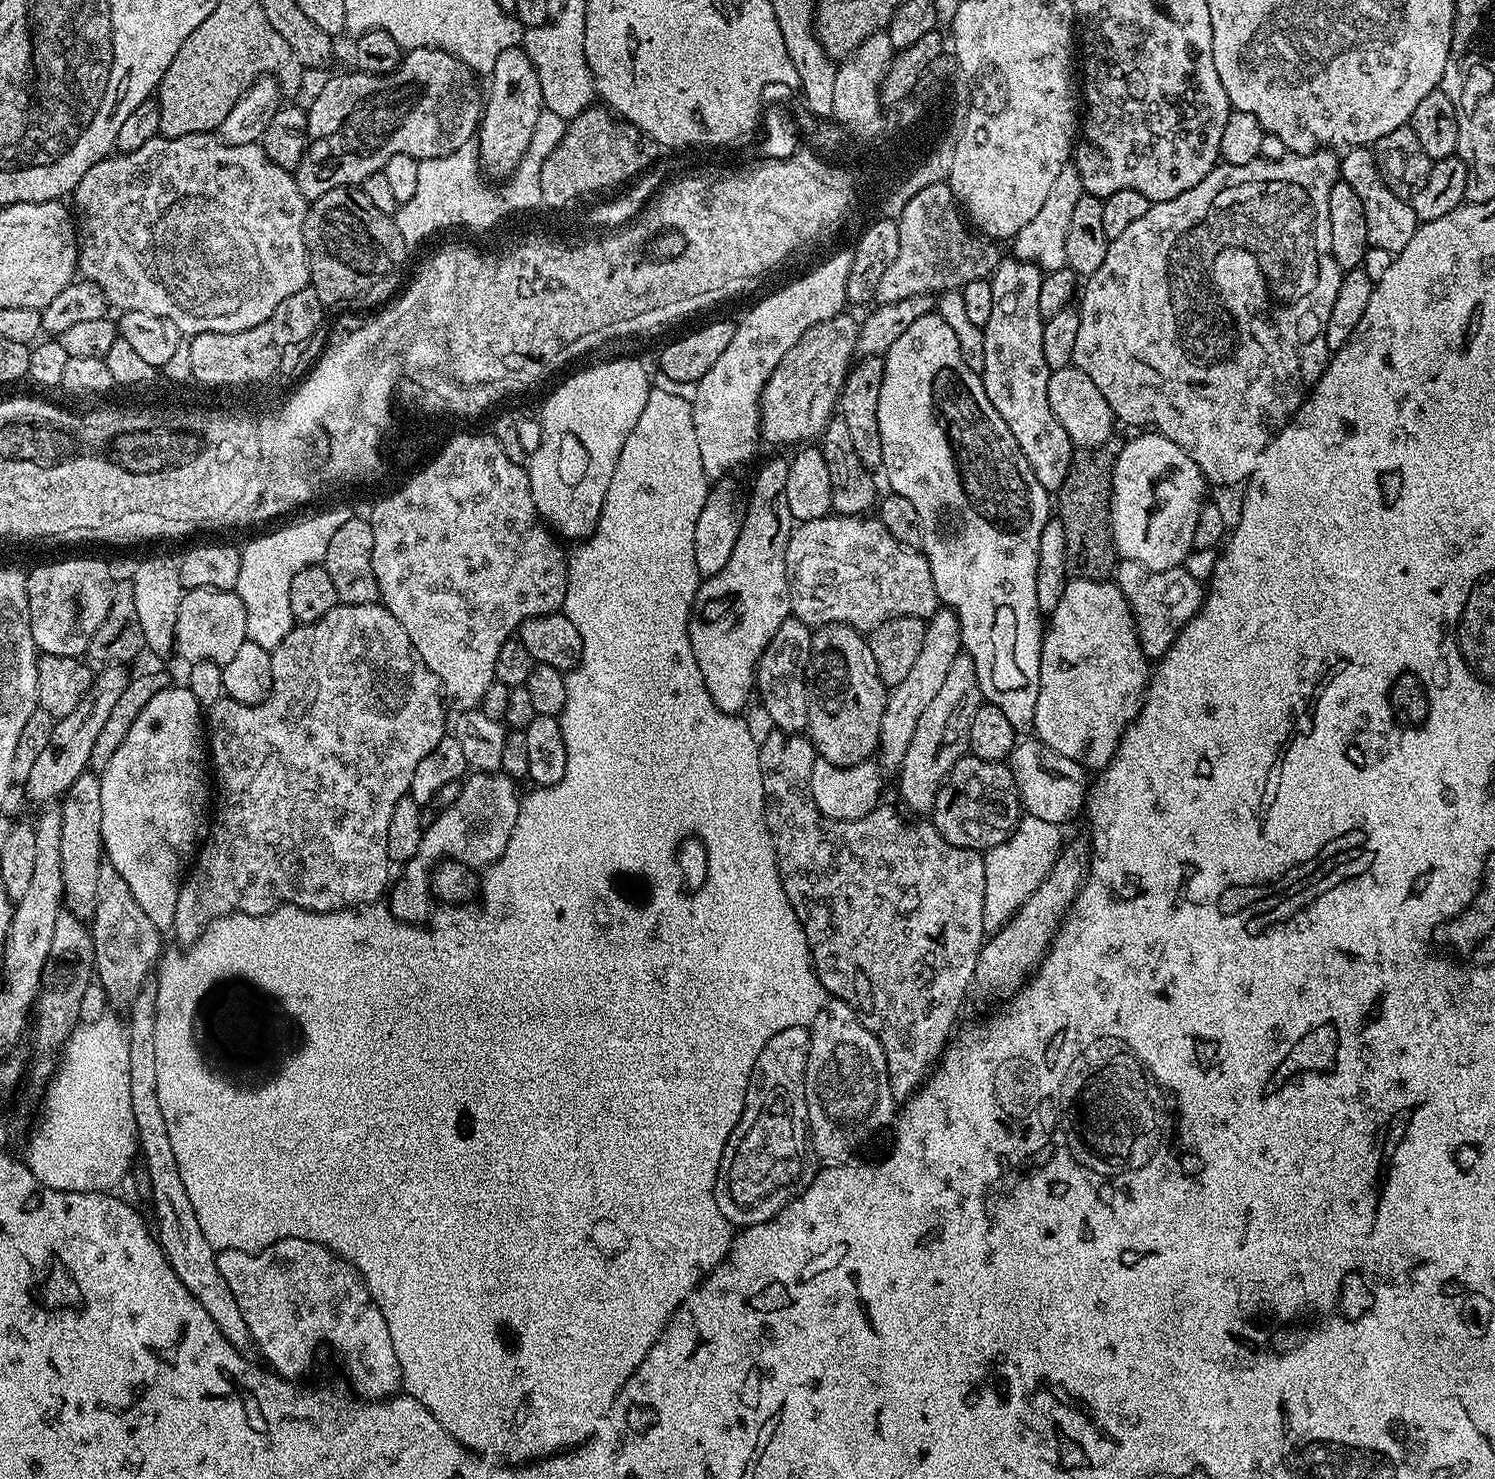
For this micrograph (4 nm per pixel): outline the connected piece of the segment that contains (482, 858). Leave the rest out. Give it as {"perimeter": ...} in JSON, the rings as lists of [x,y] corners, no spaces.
{"perimeter":[[[473,771],[459,785],[456,801],[445,812],[438,813],[432,825],[429,823],[425,827],[418,854],[403,865],[404,877],[397,882],[396,889],[394,884],[392,897],[390,892],[389,900],[386,900],[388,911],[397,920],[420,926],[429,919],[430,873],[441,862],[454,860],[469,870],[483,870],[500,859],[506,850],[506,842],[510,842],[514,822],[518,822],[521,801],[521,797],[516,796],[515,782],[500,775]]]}

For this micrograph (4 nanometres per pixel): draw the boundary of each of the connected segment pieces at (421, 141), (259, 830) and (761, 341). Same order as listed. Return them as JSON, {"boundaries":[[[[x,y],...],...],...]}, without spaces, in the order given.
{"boundaries":[[[[437,48],[405,51],[400,65],[386,76],[351,71],[330,77],[313,98],[312,105],[307,105],[311,139],[302,162],[294,170],[298,190],[302,190],[305,200],[317,200],[326,194],[326,190],[363,185],[370,174],[384,171],[387,162],[395,155],[410,155],[416,161],[442,158],[477,135],[482,115],[482,92],[475,88],[477,77],[471,68],[466,68],[462,61],[448,52]]],[[[338,602],[325,616],[318,618],[313,624],[296,624],[290,630],[290,634],[286,634],[286,638],[282,638],[282,642],[278,642],[278,646],[271,649],[271,654],[272,689],[268,697],[261,704],[239,704],[237,700],[219,698],[220,700],[213,702],[212,709],[209,712],[207,709],[206,712],[206,747],[210,753],[210,768],[214,773],[214,792],[218,799],[214,804],[214,819],[211,821],[210,831],[207,833],[206,839],[199,849],[198,859],[191,865],[186,879],[181,883],[180,893],[178,894],[178,906],[174,910],[172,928],[174,929],[174,933],[176,932],[177,938],[181,940],[181,945],[184,946],[194,943],[200,937],[200,933],[213,920],[216,920],[219,916],[231,916],[234,912],[244,912],[248,916],[264,916],[281,904],[293,904],[311,912],[338,912],[341,910],[352,910],[357,906],[375,905],[379,901],[376,899],[380,895],[383,897],[386,889],[389,887],[387,866],[389,867],[390,861],[388,851],[386,850],[386,830],[390,830],[390,816],[394,814],[394,806],[398,806],[398,802],[403,796],[411,793],[414,770],[418,770],[418,762],[422,762],[422,758],[426,758],[426,754],[430,754],[430,750],[434,750],[434,746],[438,746],[440,739],[446,735],[446,728],[444,728],[444,708],[446,709],[446,701],[440,690],[440,679],[430,671],[426,666],[426,662],[422,662],[418,650],[414,650],[414,646],[410,642],[410,634],[406,634],[406,630],[402,630],[402,622],[398,622],[398,618],[394,618],[394,614],[390,614],[390,610],[386,610],[384,605],[379,602],[374,604],[342,604]]],[[[851,251],[840,252],[837,256],[832,256],[829,260],[824,260],[817,266],[813,272],[808,272],[805,276],[800,276],[797,280],[789,282],[785,288],[780,288],[777,292],[772,292],[769,296],[764,296],[741,320],[735,321],[736,329],[734,330],[734,338],[730,338],[730,346],[726,346],[726,350],[722,350],[722,354],[715,360],[714,366],[710,366],[710,370],[706,370],[706,374],[702,374],[702,378],[696,381],[698,386],[698,394],[694,394],[692,399],[692,417],[694,418],[694,434],[698,438],[698,454],[702,454],[702,470],[708,475],[709,481],[720,482],[727,472],[732,472],[735,468],[740,468],[752,455],[756,452],[756,447],[761,447],[762,437],[760,434],[760,395],[766,386],[766,382],[770,378],[770,374],[778,366],[778,362],[782,362],[784,355],[790,351],[802,338],[802,334],[806,334],[806,330],[810,330],[816,324],[821,324],[824,320],[829,320],[835,316],[841,315],[845,311],[848,295],[846,294],[846,278],[850,274],[850,266],[852,265]]]]}

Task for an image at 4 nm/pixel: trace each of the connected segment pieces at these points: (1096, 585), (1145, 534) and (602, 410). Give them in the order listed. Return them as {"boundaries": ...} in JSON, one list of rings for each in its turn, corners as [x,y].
{"boundaries":[[[[1069,579],[1066,590],[1062,590],[1062,602],[1058,602],[1046,620],[1038,706],[1032,723],[1035,739],[1071,760],[1080,760],[1082,756],[1089,769],[1103,770],[1116,753],[1125,730],[1140,713],[1149,679],[1150,660],[1138,642],[1136,623],[1122,590],[1108,580]]],[[[1155,430],[1136,435],[1140,436],[1119,445],[1112,462],[1112,541],[1120,560],[1138,562],[1151,572],[1165,572],[1181,567],[1193,550],[1194,526],[1206,503],[1206,481],[1190,454],[1170,438]]],[[[608,360],[605,364],[596,364],[593,368],[588,368],[585,372],[576,372],[569,380],[564,380],[548,397],[544,400],[544,409],[540,412],[540,445],[536,452],[531,453],[526,465],[528,477],[530,478],[530,490],[534,498],[536,513],[541,520],[557,537],[580,542],[585,538],[591,537],[596,530],[596,523],[600,521],[600,511],[606,502],[606,490],[610,490],[610,478],[614,478],[614,466],[618,466],[618,454],[622,454],[622,446],[626,446],[626,438],[630,438],[630,430],[638,426],[638,418],[642,418],[642,410],[646,410],[646,398],[650,391],[648,384],[648,372],[636,360]]]]}

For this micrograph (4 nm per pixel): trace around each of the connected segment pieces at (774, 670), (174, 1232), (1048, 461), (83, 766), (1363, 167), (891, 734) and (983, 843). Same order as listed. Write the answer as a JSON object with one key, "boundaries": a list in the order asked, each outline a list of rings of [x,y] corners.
{"boundaries":[[[[791,615],[778,626],[774,638],[764,647],[756,664],[755,691],[764,703],[764,712],[775,727],[785,734],[800,734],[808,726],[808,691],[804,685],[804,672],[812,657],[813,629]]],[[[154,980],[144,983],[138,992],[138,997],[128,1006],[130,1012],[127,1020],[126,1043],[130,1046],[130,1102],[133,1111],[137,1143],[141,1161],[144,1160],[152,1206],[158,1220],[156,1229],[157,1244],[163,1250],[164,1257],[170,1262],[171,1268],[192,1296],[201,1302],[210,1318],[218,1326],[219,1332],[240,1352],[251,1353],[255,1344],[250,1334],[246,1320],[242,1318],[242,1310],[231,1293],[226,1278],[218,1271],[215,1248],[206,1241],[206,1236],[198,1223],[197,1215],[190,1203],[186,1186],[178,1174],[177,1159],[170,1145],[171,1129],[168,1129],[162,1108],[158,1103],[158,1076],[155,1065],[154,1027],[157,1012],[157,984]]],[[[1004,258],[992,271],[990,279],[994,307],[990,322],[986,322],[983,328],[982,379],[986,398],[990,398],[1002,422],[1010,426],[1010,434],[1014,434],[1014,442],[1018,442],[1026,462],[1030,462],[1034,478],[1042,482],[1049,494],[1055,494],[1062,482],[1066,482],[1066,470],[1070,470],[1074,445],[1058,418],[1054,418],[1054,410],[1050,410],[1048,401],[1050,370],[1046,366],[1046,354],[1042,354],[1042,330],[1046,318],[1038,310],[1042,272],[1035,264]]],[[[104,666],[95,673],[86,702],[79,704],[70,714],[59,717],[53,723],[50,742],[42,755],[36,759],[30,769],[30,778],[26,785],[28,796],[39,806],[48,806],[59,801],[65,792],[74,786],[74,782],[90,768],[90,750],[94,750],[94,741],[98,738],[106,717],[110,715],[118,694],[128,685],[129,677],[124,676],[125,669],[120,666]]],[[[1352,146],[1347,149],[1345,156],[1339,157],[1339,179],[1345,180],[1358,194],[1362,202],[1362,210],[1366,210],[1366,234],[1371,247],[1378,250],[1390,250],[1393,254],[1401,252],[1414,238],[1418,227],[1418,221],[1409,201],[1398,198],[1386,186],[1386,182],[1378,174],[1376,157],[1373,149],[1368,146]]],[[[937,607],[935,614],[927,617],[922,650],[914,666],[906,673],[906,678],[902,678],[902,682],[895,684],[888,692],[886,710],[882,714],[878,749],[879,763],[885,769],[899,769],[902,758],[906,758],[906,746],[910,746],[910,738],[914,738],[914,726],[918,726],[918,718],[922,718],[926,706],[930,706],[930,701],[938,695],[938,689],[942,687],[946,674],[950,671],[950,665],[961,652],[960,623],[955,612],[951,608]]],[[[965,754],[952,767],[938,790],[930,823],[939,830],[942,838],[946,838],[946,842],[954,846],[987,850],[1010,838],[1021,815],[1020,795],[1007,763]]]]}

